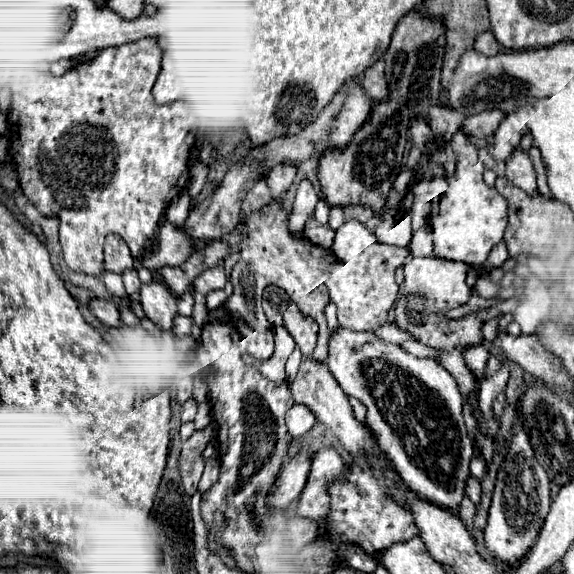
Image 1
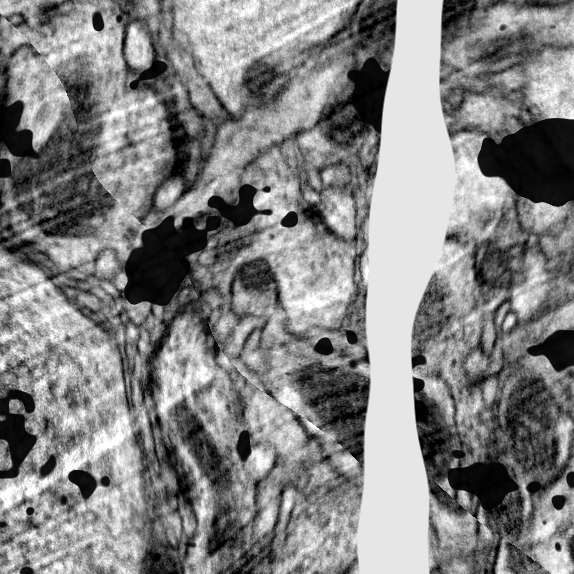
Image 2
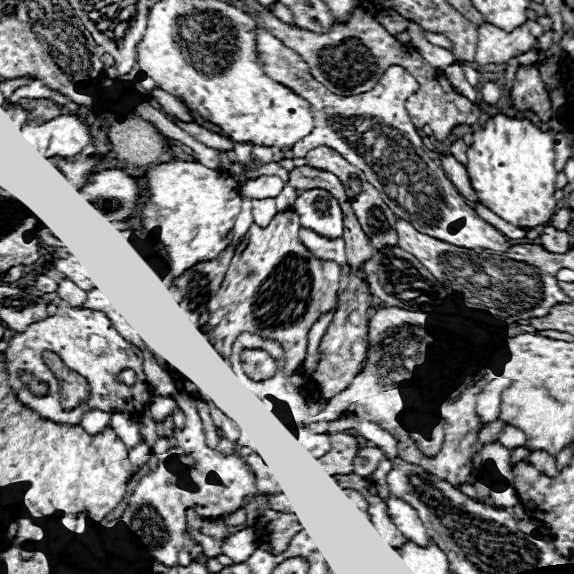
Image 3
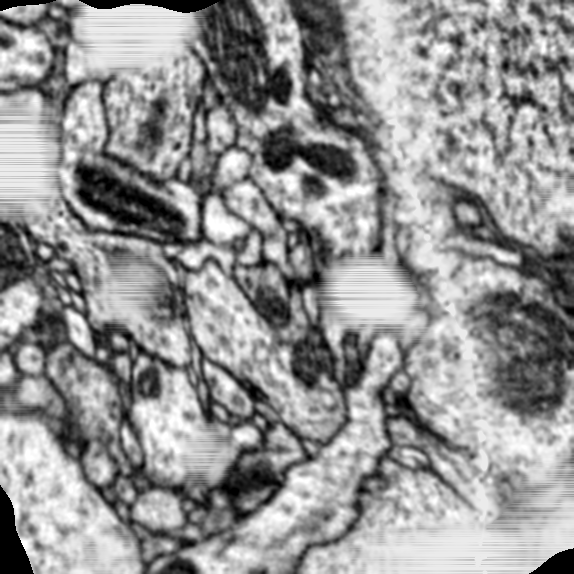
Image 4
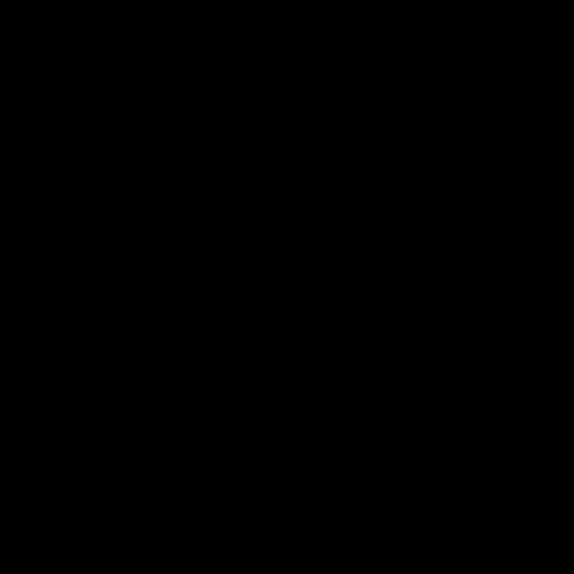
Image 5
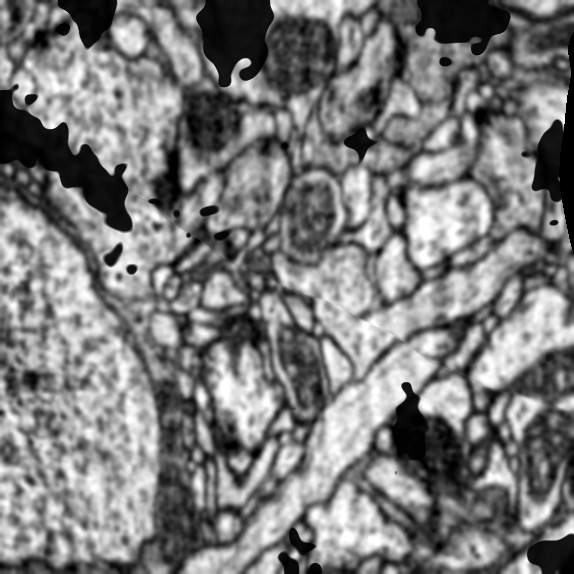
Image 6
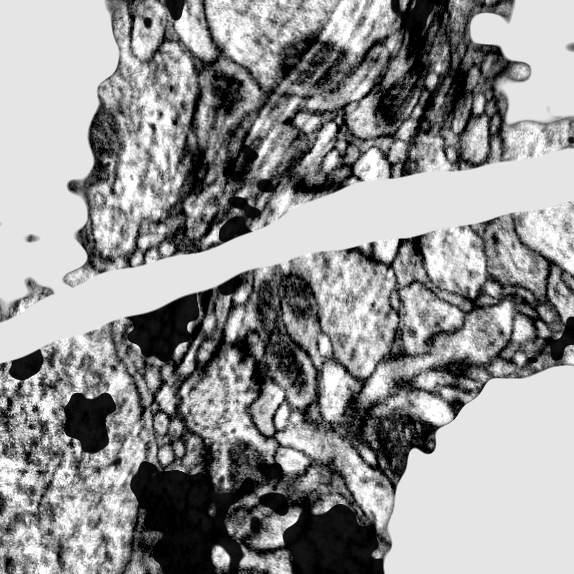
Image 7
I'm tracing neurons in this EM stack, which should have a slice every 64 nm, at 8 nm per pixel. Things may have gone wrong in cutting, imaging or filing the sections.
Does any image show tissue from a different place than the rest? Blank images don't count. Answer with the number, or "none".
3

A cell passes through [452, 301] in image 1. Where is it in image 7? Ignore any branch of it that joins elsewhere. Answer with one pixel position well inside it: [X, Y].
[426, 313]

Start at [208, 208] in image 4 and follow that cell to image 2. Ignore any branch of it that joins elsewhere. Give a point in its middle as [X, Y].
[257, 359]

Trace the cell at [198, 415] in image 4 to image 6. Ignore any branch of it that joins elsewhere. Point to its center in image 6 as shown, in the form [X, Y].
[448, 218]

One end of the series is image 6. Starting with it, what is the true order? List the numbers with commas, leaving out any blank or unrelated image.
6, 7, 1, 2, 4

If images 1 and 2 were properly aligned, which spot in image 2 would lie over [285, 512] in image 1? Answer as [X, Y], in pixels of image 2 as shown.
[261, 559]

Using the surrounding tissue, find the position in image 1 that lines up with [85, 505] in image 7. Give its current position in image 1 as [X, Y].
[99, 469]

